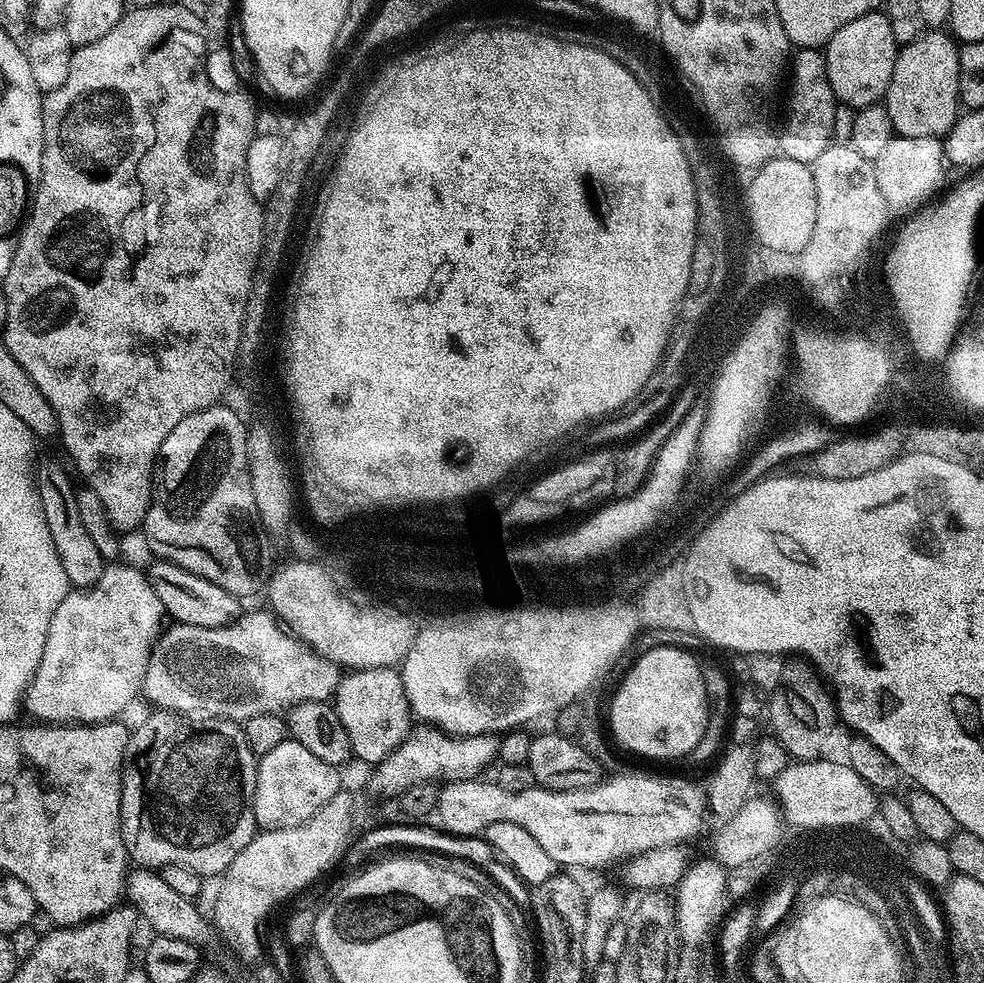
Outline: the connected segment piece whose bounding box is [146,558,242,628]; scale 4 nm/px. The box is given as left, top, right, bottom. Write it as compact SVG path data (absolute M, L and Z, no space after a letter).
M159 558L151 561L153 564L146 568L146 575L150 586L154 586L154 594L158 594L158 602L165 613L172 615L171 619L177 624L189 624L190 626L226 626L241 615L241 601L231 596L222 586L214 586L214 582L206 582L198 574L190 574L190 570L184 570L169 560Z

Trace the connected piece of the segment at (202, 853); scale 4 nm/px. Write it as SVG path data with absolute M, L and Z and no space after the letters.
M156 710L141 722L137 728L131 729L126 754L124 755L124 769L122 770L122 790L120 791L120 829L124 845L128 851L129 861L136 868L147 868L149 870L163 870L166 866L186 866L194 870L201 878L216 876L230 866L242 850L258 834L256 815L254 814L254 794L256 793L256 769L258 758L246 746L243 727L239 723L230 720L214 720L211 722L197 722L182 716L177 716L175 712Z

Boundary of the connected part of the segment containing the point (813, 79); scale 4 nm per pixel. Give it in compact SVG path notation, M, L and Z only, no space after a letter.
M801 48L800 58L796 59L796 84L792 94L792 112L790 114L790 130L778 138L778 150L783 156L796 162L811 165L822 155L833 139L834 114L838 101L829 85L826 74L825 58L819 49Z

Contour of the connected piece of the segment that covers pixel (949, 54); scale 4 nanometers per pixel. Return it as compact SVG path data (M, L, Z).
M933 30L917 40L911 40L897 51L894 74L890 74L890 86L882 101L890 114L892 130L896 136L906 138L944 138L962 112L960 102L960 48L947 31Z

